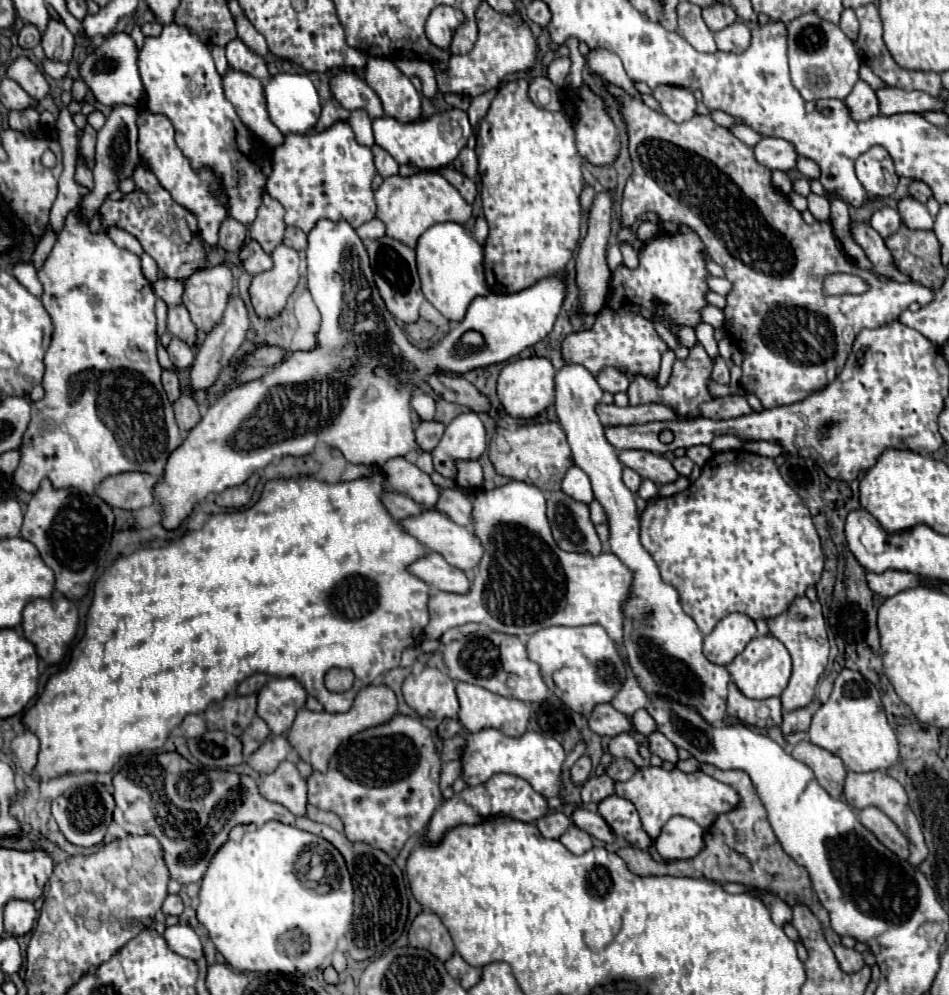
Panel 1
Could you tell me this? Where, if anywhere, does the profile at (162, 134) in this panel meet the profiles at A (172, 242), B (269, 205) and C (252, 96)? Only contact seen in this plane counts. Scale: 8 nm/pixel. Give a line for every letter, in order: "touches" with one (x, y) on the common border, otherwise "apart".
A: touches (175, 200)
B: apart
C: apart

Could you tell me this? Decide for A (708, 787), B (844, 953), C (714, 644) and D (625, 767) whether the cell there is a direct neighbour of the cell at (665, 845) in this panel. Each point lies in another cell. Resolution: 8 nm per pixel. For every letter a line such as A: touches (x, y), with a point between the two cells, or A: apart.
A: touches (685, 817)
B: touches (696, 855)
C: apart
D: apart

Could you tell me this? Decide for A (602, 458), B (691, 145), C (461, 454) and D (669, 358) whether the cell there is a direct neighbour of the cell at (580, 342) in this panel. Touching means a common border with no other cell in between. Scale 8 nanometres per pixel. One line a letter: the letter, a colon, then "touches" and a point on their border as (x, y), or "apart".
A: touches (583, 367)
B: touches (699, 237)
C: apart
D: touches (660, 362)

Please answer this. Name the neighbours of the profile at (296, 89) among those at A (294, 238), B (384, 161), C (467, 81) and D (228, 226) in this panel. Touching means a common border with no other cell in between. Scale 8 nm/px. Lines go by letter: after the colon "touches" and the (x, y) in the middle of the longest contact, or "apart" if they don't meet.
A: apart
B: apart
C: apart
D: apart

